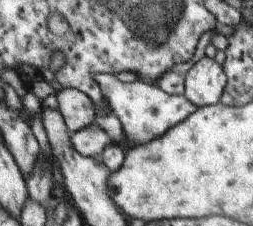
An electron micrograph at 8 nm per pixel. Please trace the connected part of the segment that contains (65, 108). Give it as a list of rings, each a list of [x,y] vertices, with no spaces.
[[[62,88],[56,95],[57,109],[67,130],[75,132],[94,121],[95,110],[91,99],[76,88]]]

